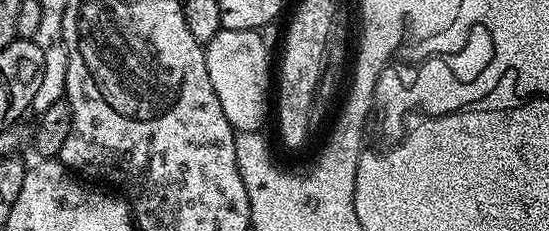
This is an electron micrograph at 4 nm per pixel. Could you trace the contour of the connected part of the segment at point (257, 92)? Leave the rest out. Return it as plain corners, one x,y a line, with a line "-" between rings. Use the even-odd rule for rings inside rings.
220,29
205,44
205,69
209,69
209,81
213,85
213,93
217,93
217,101
221,101
221,109
225,109
225,117
236,132
258,132
259,126
269,119
269,100
273,95
273,55
267,52
267,43
259,31
245,29

